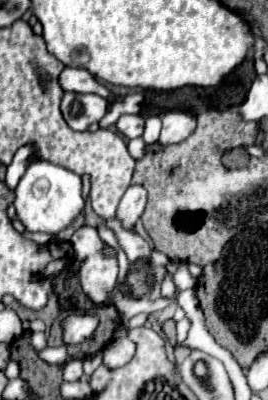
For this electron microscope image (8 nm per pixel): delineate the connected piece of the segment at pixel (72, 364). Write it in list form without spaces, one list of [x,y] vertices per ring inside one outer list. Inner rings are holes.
[[[69,360],[63,366],[63,380],[79,380],[83,376],[83,362],[81,360]]]

